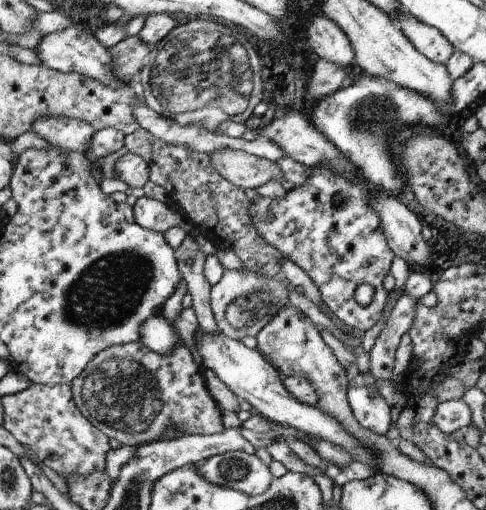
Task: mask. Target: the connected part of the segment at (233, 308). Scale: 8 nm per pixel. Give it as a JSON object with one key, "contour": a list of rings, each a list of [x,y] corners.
{"contour":[[[244,266],[242,270],[227,270],[225,275],[211,286],[209,300],[219,332],[238,340],[244,336],[256,336],[270,320],[276,318],[284,305],[288,305],[288,290],[293,289],[294,286],[282,274],[266,277],[264,273],[248,271]]]}

